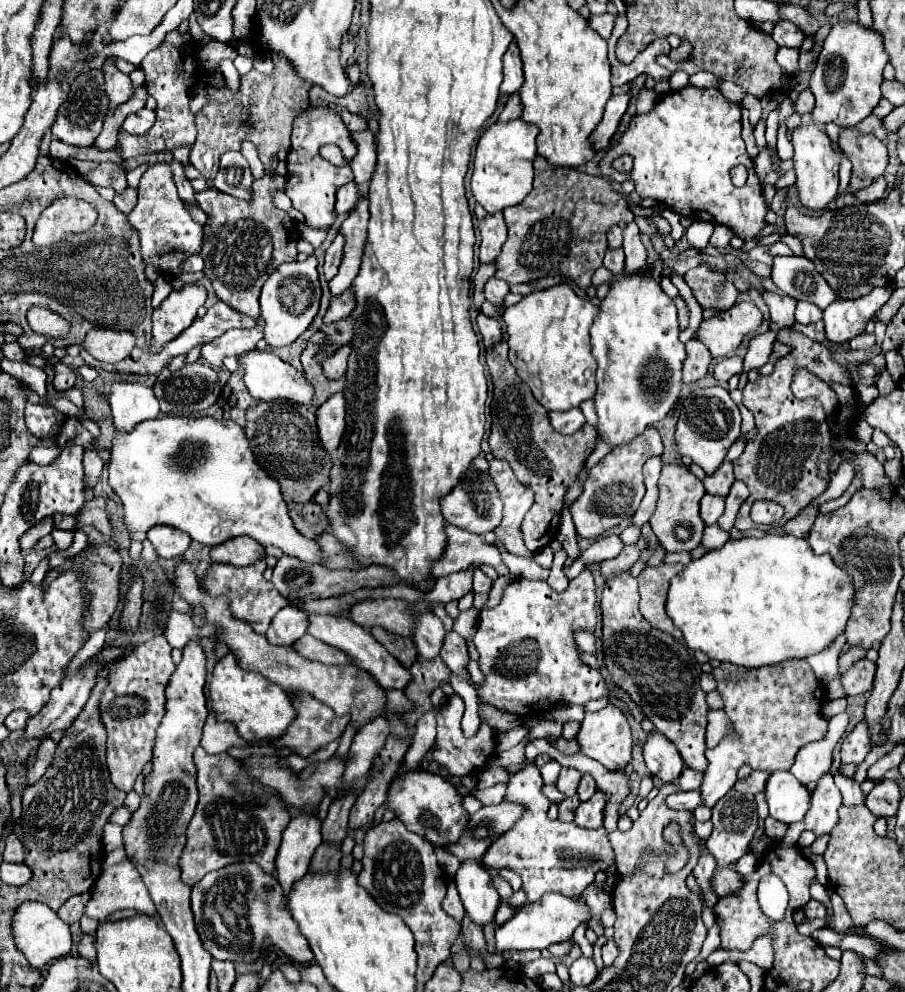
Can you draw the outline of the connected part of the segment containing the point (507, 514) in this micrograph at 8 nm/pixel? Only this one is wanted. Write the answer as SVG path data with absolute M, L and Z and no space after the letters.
M492 459L490 461L490 469L488 469L496 489L498 489L498 495L504 503L504 511L502 511L502 523L500 527L494 531L496 537L502 539L502 543L506 545L506 549L512 553L512 555L518 555L518 557L532 557L534 553L530 553L522 541L522 535L520 535L520 523L526 515L526 511L532 507L534 503L534 493L522 485L510 465L506 461L500 461L500 459Z

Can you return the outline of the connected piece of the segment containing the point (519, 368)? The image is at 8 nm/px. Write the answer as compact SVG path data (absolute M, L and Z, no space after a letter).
M556 285L526 295L502 315L508 331L510 363L548 411L568 411L596 393L596 359L590 353L588 329L598 315L590 299L578 297L570 285Z

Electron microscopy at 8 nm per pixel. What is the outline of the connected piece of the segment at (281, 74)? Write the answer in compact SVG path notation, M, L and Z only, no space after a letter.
M272 53L272 63L276 67L276 71L272 75L258 73L254 69L246 75L240 75L238 93L232 93L228 87L214 87L214 85L206 87L208 103L196 113L198 137L196 137L196 143L192 145L192 151L190 151L190 163L200 171L200 175L204 179L214 179L216 173L218 173L220 155L226 153L226 151L240 151L242 143L246 140L256 145L258 157L266 167L270 165L272 157L278 151L288 151L290 149L292 121L308 109L308 83L304 83L302 79L298 81L298 77L294 73L294 67L280 53Z

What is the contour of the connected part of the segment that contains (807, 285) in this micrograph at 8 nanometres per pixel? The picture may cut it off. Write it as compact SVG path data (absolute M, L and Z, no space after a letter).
M774 257L772 281L786 295L798 301L810 301L820 309L826 309L838 299L838 293L834 293L806 257Z

